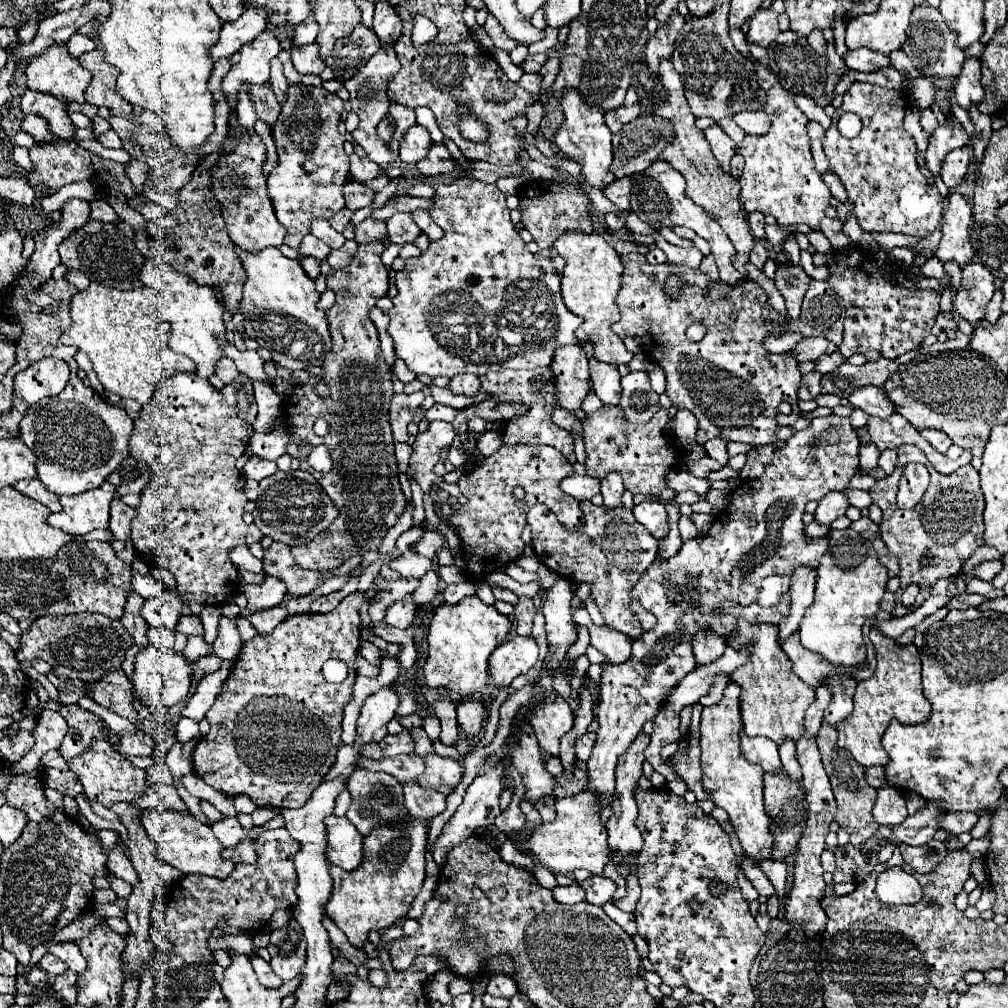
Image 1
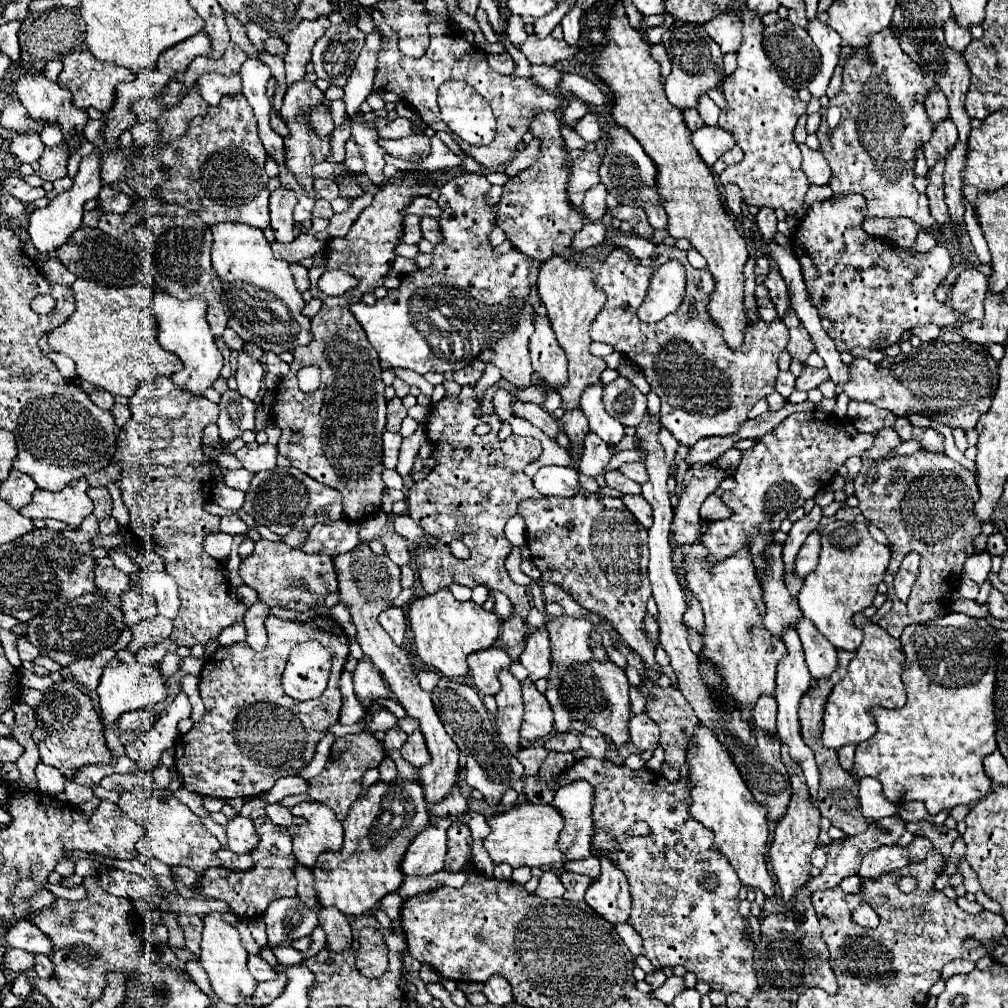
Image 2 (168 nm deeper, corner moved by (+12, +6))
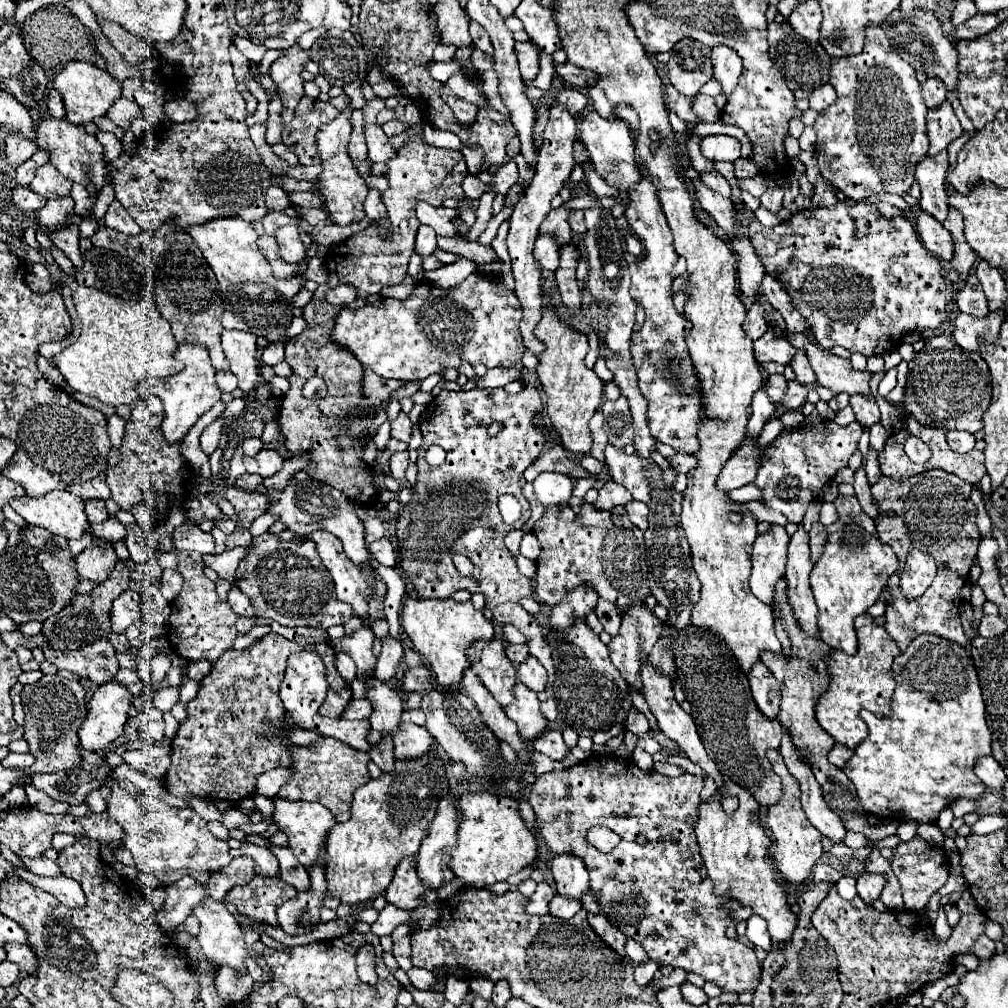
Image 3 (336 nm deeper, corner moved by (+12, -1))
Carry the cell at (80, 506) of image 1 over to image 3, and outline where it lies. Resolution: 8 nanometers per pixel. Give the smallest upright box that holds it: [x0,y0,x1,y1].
[10,491,88,539]

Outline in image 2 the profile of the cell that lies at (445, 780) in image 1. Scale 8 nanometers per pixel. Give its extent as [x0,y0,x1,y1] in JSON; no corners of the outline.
[400,728,430,768]

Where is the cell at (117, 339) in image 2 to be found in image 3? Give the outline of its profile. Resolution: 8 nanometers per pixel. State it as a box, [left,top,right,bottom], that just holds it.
[52,249,182,407]

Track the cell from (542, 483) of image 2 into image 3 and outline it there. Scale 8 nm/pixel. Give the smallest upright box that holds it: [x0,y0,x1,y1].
[534,473,572,507]

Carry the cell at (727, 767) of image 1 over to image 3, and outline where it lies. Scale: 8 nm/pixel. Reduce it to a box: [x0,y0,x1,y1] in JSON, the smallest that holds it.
[694,775,796,943]

